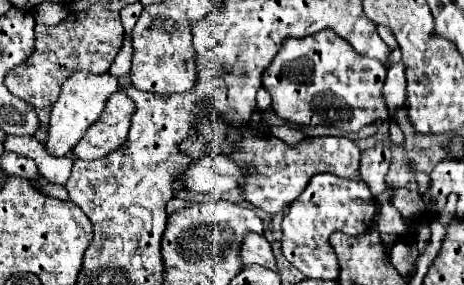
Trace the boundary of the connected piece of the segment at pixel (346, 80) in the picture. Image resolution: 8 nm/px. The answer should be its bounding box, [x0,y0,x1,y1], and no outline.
[263,28,387,132]

